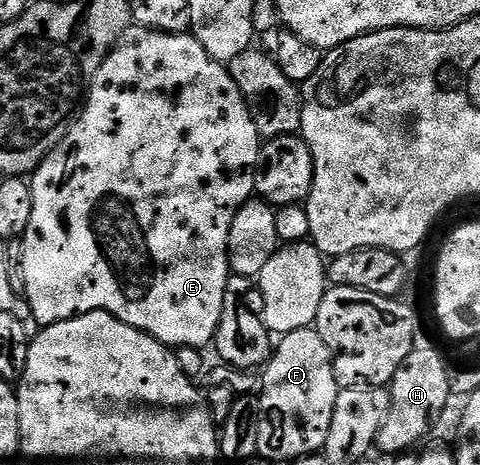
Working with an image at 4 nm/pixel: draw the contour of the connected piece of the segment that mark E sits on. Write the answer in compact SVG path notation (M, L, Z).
M132 24L104 59L97 75L91 81L85 104L77 120L68 128L61 143L40 163L30 178L33 195L33 215L29 215L29 227L23 232L23 284L22 296L31 309L31 317L43 327L56 325L79 316L80 313L108 313L121 323L129 323L142 333L148 333L162 345L180 349L210 346L221 323L223 304L227 294L227 282L233 274L227 258L229 231L237 211L255 193L255 164L259 162L261 138L251 118L249 107L233 83L231 73L222 61L215 61L201 47L190 32L151 33Z

